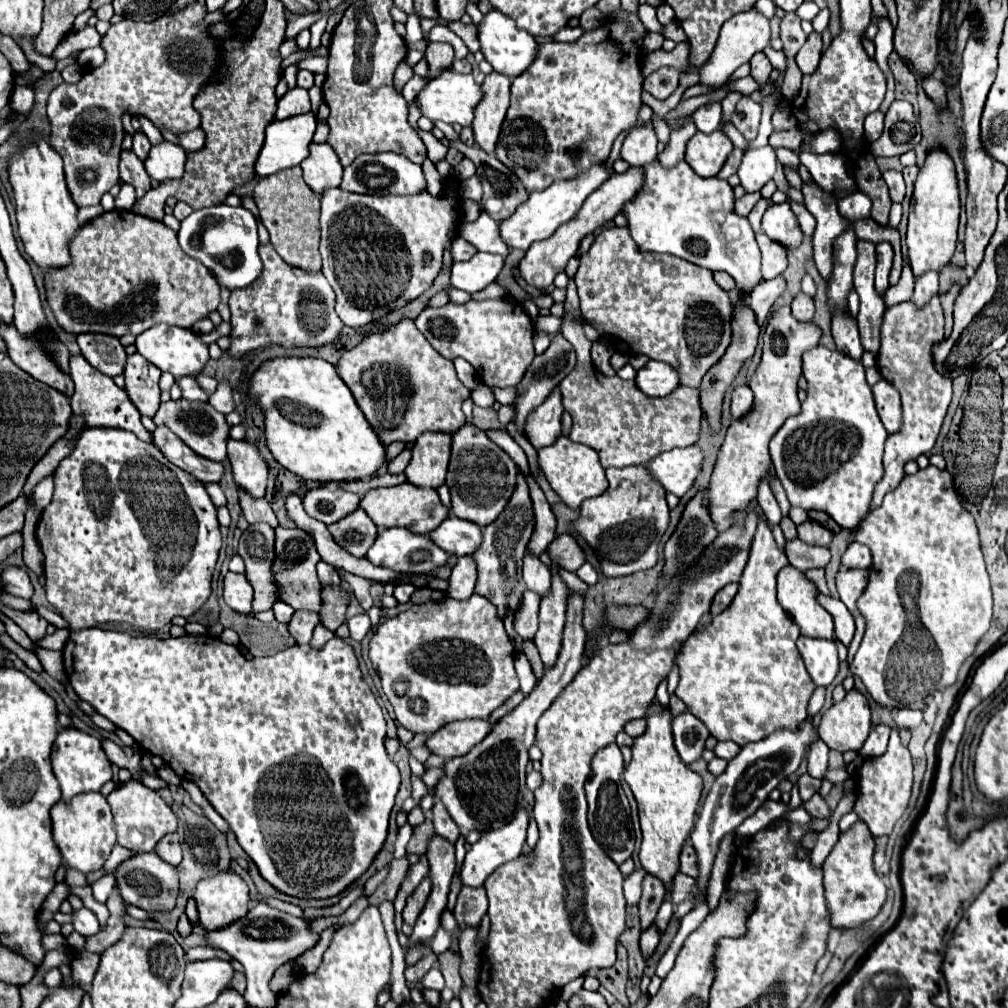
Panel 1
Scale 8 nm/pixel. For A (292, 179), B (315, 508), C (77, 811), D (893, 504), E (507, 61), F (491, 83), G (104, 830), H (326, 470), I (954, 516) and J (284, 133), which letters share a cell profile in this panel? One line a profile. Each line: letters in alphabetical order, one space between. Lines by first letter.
A
B
C G
D I
E
F
H
J

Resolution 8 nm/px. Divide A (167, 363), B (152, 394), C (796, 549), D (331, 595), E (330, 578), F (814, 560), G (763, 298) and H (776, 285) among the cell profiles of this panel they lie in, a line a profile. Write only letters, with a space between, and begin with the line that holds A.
A
B
C F
D
E
G H

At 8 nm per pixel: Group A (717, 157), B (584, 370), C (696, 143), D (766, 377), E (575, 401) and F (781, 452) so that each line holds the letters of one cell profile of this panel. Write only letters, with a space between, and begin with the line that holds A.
A C
B E
D
F

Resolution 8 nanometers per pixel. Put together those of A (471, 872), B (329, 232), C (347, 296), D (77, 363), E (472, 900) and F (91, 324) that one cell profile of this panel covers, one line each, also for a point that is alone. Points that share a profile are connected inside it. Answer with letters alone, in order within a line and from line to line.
A
B C
D
E
F

